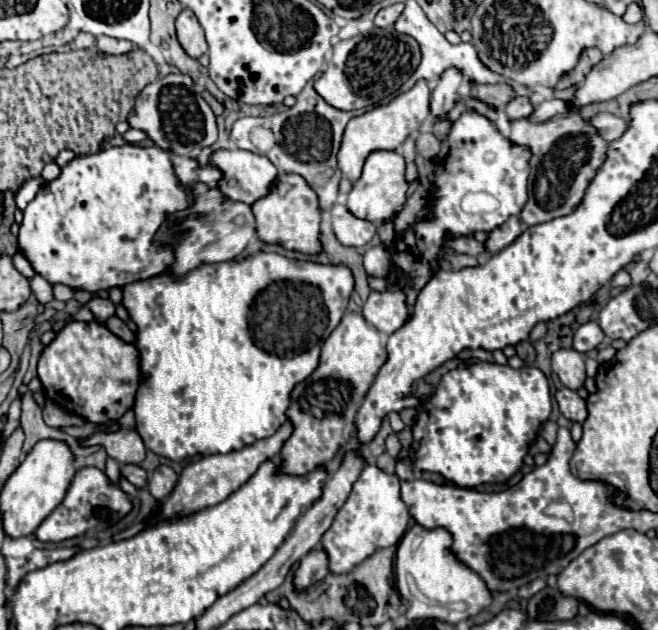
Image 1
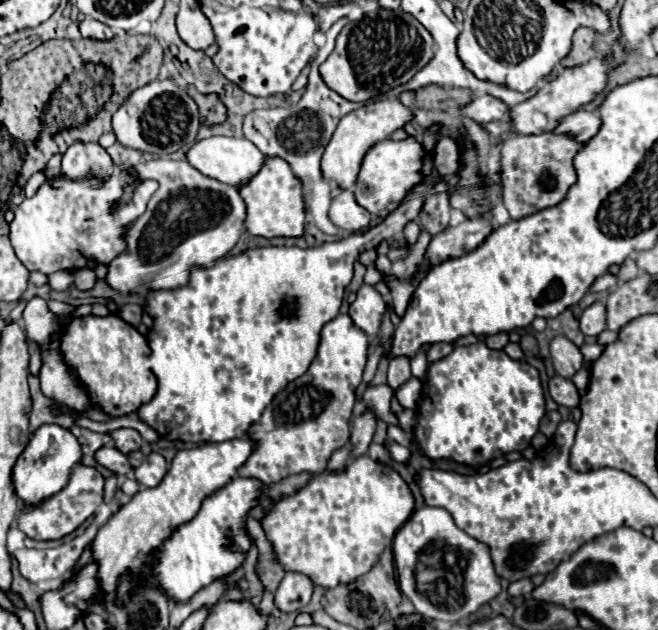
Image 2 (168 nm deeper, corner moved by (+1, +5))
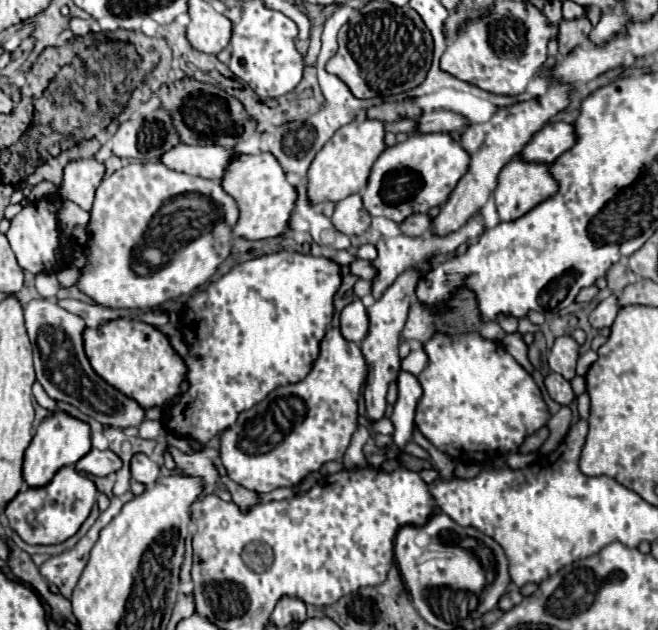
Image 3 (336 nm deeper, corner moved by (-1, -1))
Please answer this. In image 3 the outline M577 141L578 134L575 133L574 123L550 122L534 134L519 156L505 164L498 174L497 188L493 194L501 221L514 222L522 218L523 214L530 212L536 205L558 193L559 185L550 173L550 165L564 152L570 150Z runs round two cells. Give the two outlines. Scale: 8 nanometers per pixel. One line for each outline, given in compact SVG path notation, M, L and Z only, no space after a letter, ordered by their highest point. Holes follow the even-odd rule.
M550 122L536 132L532 140L520 152L520 158L527 162L551 164L578 141L574 123Z
M520 155L505 164L498 174L497 188L493 194L501 221L514 222L514 220L522 218L523 214L530 212L536 205L558 193L559 185L556 178L550 173L550 165L527 162L520 158Z

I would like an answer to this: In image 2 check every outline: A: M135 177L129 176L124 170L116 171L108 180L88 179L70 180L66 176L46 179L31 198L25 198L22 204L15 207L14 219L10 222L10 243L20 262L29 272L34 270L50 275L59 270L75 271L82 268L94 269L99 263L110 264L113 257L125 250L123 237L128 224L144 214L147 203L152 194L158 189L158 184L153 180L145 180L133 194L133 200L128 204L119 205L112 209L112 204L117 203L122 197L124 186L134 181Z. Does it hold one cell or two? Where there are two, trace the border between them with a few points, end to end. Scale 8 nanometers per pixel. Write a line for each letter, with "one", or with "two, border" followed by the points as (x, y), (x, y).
A: one

